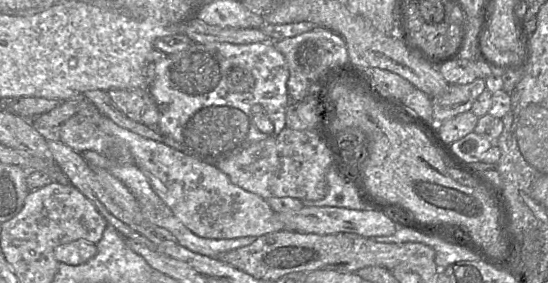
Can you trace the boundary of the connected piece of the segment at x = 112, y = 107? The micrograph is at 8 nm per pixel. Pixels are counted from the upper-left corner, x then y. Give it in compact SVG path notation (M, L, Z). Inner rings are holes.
M94 89L84 92L82 96L92 102L102 115L110 118L117 125L146 138L163 142L163 135L157 127L147 126L141 120L131 118L115 104L108 91Z

